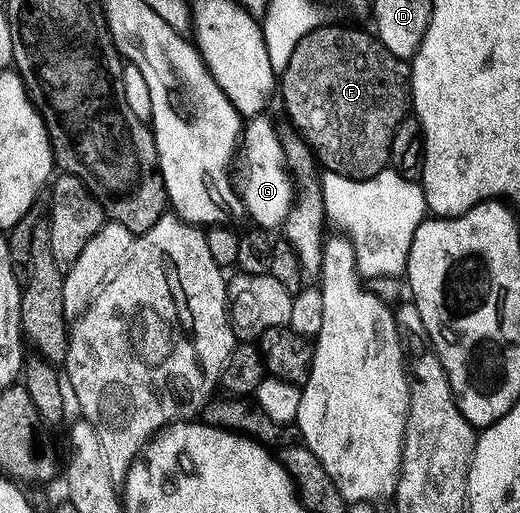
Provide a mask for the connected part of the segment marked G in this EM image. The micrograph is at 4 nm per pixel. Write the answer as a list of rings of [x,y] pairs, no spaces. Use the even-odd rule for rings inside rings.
[[[266,117],[250,118],[244,124],[239,140],[239,166],[235,171],[235,186],[245,207],[245,214],[261,229],[280,228],[295,202],[295,180],[285,166],[282,136]],[[241,163],[241,168],[240,167]]]

